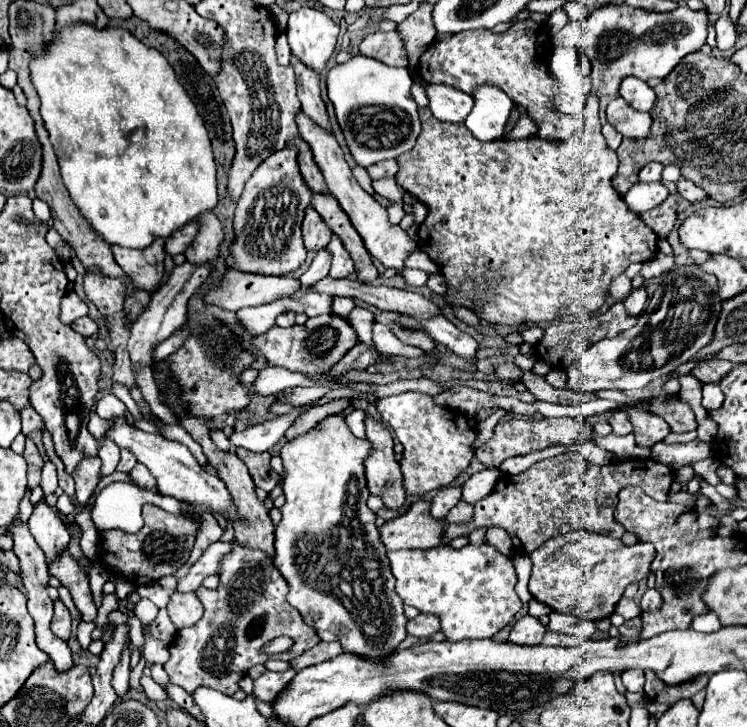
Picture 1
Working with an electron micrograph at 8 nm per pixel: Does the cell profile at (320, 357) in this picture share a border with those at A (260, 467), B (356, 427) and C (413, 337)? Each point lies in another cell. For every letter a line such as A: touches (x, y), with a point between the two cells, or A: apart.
A: apart
B: apart
C: apart

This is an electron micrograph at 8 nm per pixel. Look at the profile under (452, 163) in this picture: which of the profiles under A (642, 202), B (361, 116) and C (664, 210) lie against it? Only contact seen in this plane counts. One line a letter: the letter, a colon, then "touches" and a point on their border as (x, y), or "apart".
A: touches (628, 207)
B: touches (417, 137)
C: touches (648, 226)

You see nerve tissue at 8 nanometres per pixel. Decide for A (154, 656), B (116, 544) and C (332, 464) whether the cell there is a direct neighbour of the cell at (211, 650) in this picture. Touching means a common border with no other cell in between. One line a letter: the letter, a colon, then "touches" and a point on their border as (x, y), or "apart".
A: touches (169, 654)
B: apart
C: touches (292, 605)

